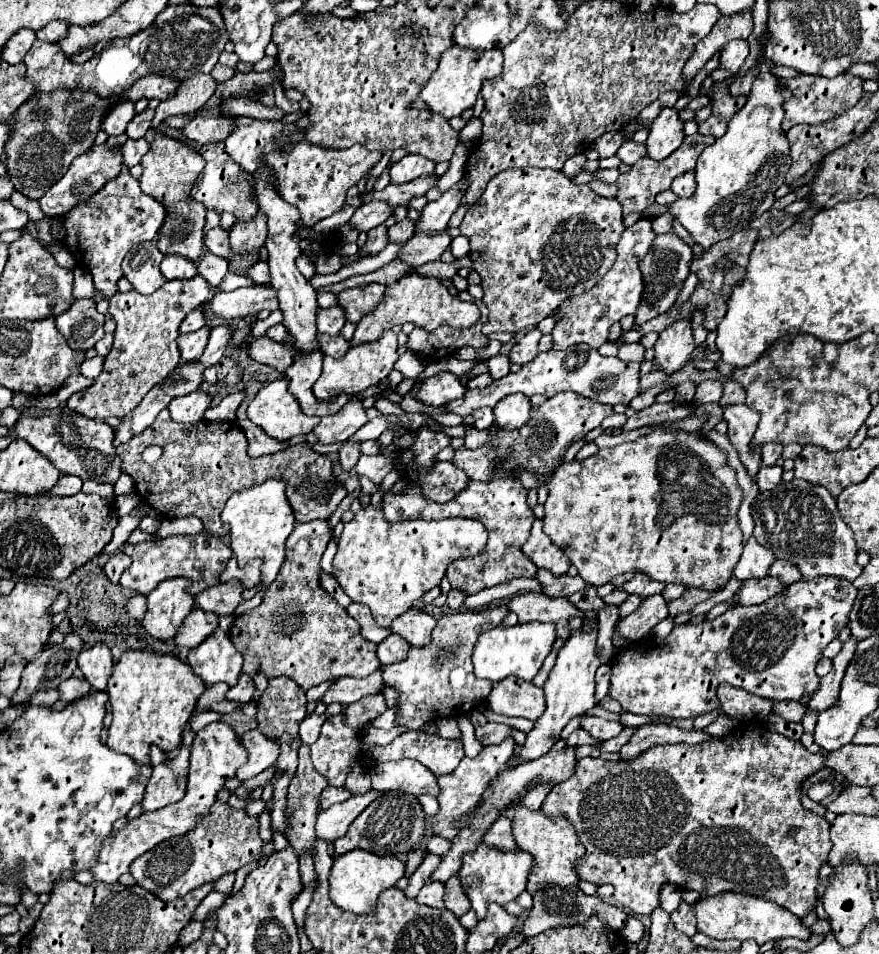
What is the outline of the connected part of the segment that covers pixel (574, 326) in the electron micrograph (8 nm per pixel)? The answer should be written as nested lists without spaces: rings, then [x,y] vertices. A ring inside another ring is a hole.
[[[640,219],[632,227],[624,229],[622,239],[616,247],[618,259],[612,265],[612,269],[604,275],[604,279],[596,287],[586,291],[584,295],[568,299],[554,311],[556,325],[552,329],[552,339],[554,339],[552,349],[566,349],[568,345],[574,345],[574,343],[586,343],[586,345],[598,349],[602,343],[608,341],[608,331],[614,323],[618,323],[624,315],[636,313],[636,309],[640,307],[640,301],[642,301],[642,293],[644,293],[640,259],[644,259],[644,255],[652,247],[654,239],[656,239],[656,233],[652,229],[650,219]]]

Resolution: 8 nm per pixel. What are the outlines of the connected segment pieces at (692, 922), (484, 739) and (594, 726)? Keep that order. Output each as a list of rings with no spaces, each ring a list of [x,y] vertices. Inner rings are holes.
[[[682,901],[678,905],[678,909],[670,913],[670,917],[672,917],[672,923],[676,925],[678,931],[682,931],[686,935],[694,935],[696,933],[696,917],[694,917],[692,905],[688,905],[688,903]]]
[[[488,722],[484,726],[475,727],[475,737],[483,746],[498,745],[506,737],[513,737],[516,744],[522,746],[526,740],[526,733],[504,724]]]
[[[586,717],[580,727],[586,729],[592,737],[602,739],[602,741],[608,741],[608,739],[620,735],[620,731],[624,729],[624,725],[620,725],[618,721],[606,721],[600,717]]]

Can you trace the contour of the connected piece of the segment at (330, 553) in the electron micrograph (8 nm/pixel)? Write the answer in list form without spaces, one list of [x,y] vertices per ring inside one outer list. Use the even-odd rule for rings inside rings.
[[[332,536],[332,539],[330,543],[327,546],[327,549],[325,550],[322,559],[320,561],[320,565],[322,570],[326,571],[327,573],[330,573],[331,575],[334,576],[333,573],[333,567],[332,567],[332,562],[333,558],[337,552],[337,540],[335,539],[334,536]]]

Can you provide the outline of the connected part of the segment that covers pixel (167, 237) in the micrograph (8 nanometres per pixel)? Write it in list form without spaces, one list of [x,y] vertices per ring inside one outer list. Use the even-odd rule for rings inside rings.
[[[156,133],[150,151],[142,157],[142,167],[144,173],[140,177],[140,187],[146,195],[154,197],[166,207],[166,221],[158,233],[158,243],[156,247],[164,253],[178,253],[184,255],[190,261],[196,261],[202,253],[202,237],[204,237],[204,217],[206,209],[196,203],[190,197],[190,189],[194,187],[196,177],[204,169],[206,161],[200,157],[200,153],[186,143],[172,139],[164,133]]]

